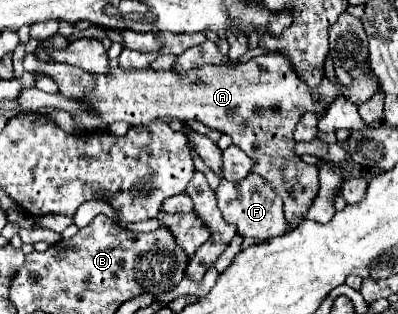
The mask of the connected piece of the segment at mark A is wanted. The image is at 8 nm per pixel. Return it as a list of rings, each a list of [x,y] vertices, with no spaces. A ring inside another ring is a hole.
[[[262,54],[256,56],[252,60],[248,60],[246,64],[228,64],[228,66],[204,66],[198,68],[196,74],[186,74],[186,78],[178,78],[172,70],[168,72],[154,72],[152,68],[146,70],[124,70],[120,66],[112,66],[112,72],[108,76],[96,76],[96,90],[86,94],[84,104],[88,108],[92,108],[94,112],[98,112],[98,116],[102,116],[102,120],[106,124],[124,120],[128,124],[150,124],[152,120],[178,120],[178,122],[188,122],[188,120],[200,120],[210,128],[216,128],[224,134],[228,134],[232,138],[232,144],[238,146],[242,152],[246,152],[254,164],[250,168],[252,174],[262,176],[272,190],[284,200],[284,214],[286,214],[286,222],[290,224],[290,228],[296,228],[304,222],[304,216],[308,212],[308,208],[312,206],[314,198],[318,196],[318,166],[308,166],[300,160],[300,156],[292,150],[294,146],[294,138],[292,132],[298,124],[298,120],[302,118],[304,112],[314,112],[314,114],[324,114],[324,110],[330,108],[330,104],[336,100],[338,94],[342,94],[346,100],[354,102],[356,106],[368,102],[376,90],[380,88],[380,80],[378,76],[374,76],[372,70],[360,74],[358,78],[352,80],[352,86],[344,86],[338,84],[334,80],[328,80],[326,76],[322,78],[320,86],[318,86],[318,94],[320,94],[320,102],[312,98],[312,92],[308,88],[308,84],[298,76],[296,68],[290,64],[290,60],[282,54]]]

